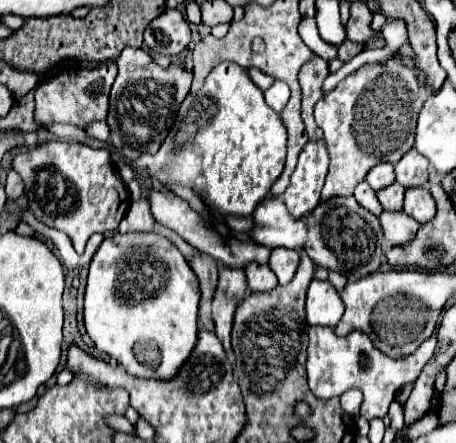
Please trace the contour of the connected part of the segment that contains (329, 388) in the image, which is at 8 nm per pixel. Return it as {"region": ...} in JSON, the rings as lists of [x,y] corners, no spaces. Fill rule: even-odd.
{"region":[[[309,327],[309,347],[307,347],[307,381],[309,389],[319,399],[331,399],[335,395],[343,395],[349,389],[361,389],[363,403],[361,403],[361,417],[385,417],[391,401],[399,393],[399,389],[407,383],[413,383],[423,365],[433,357],[435,351],[435,337],[431,335],[425,339],[419,349],[411,355],[393,359],[379,351],[371,337],[363,331],[351,331],[345,337],[337,337],[331,327]]]}

